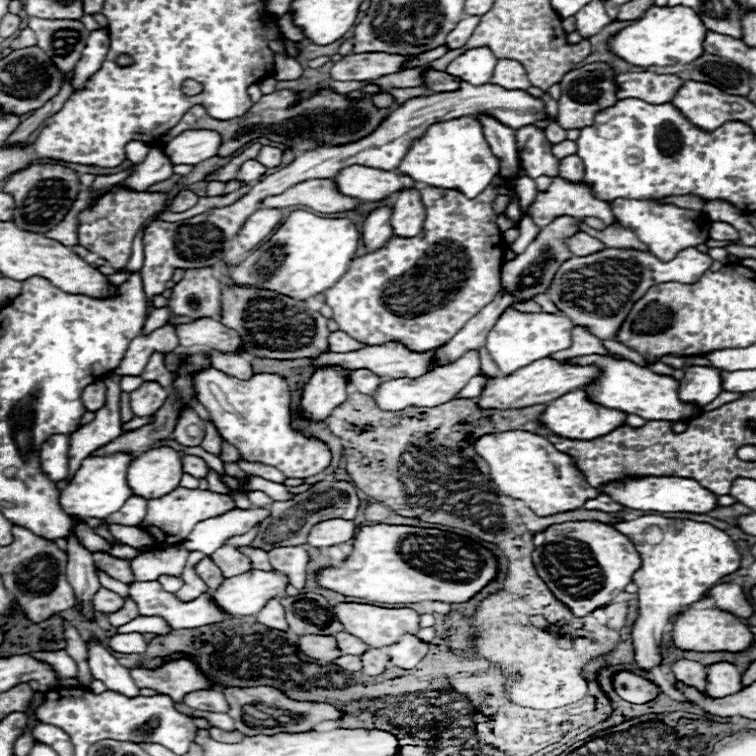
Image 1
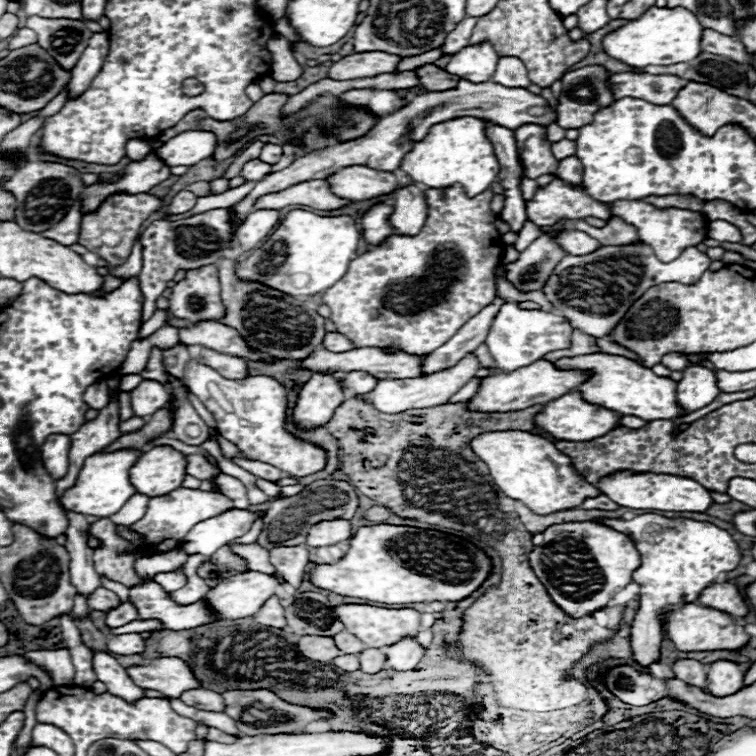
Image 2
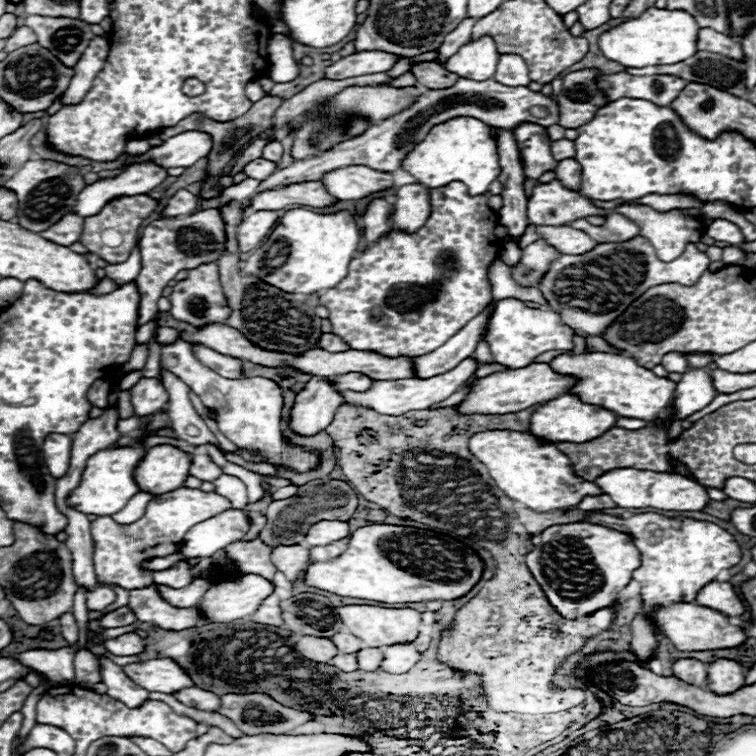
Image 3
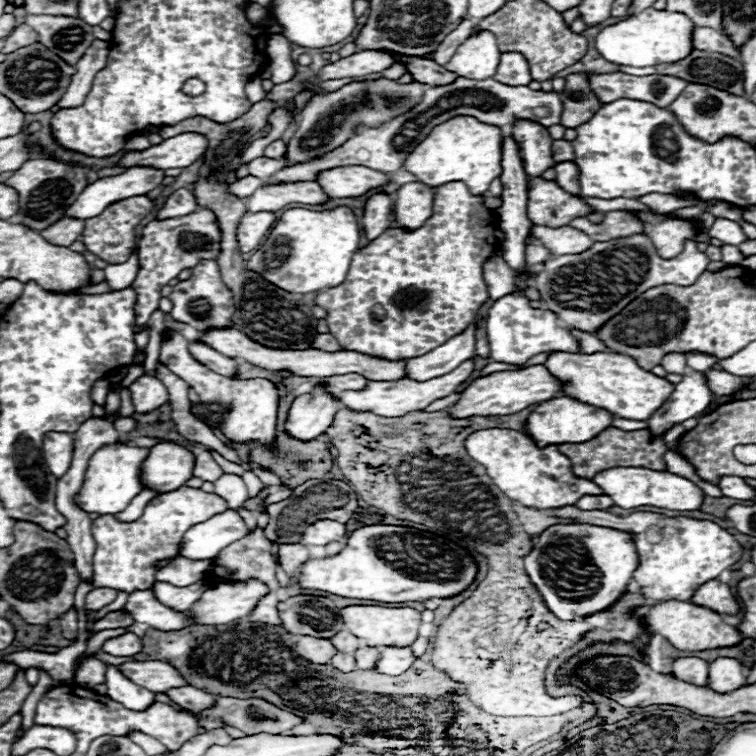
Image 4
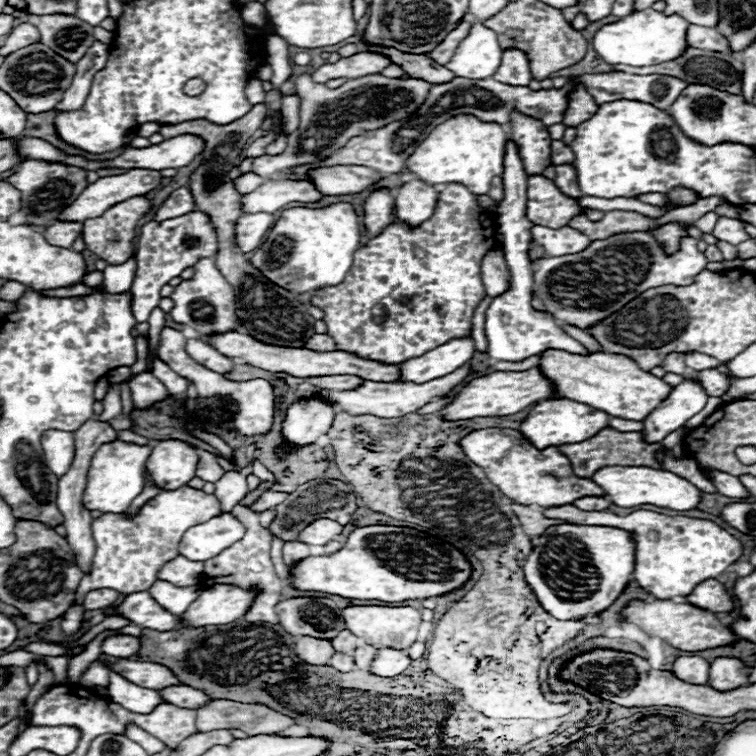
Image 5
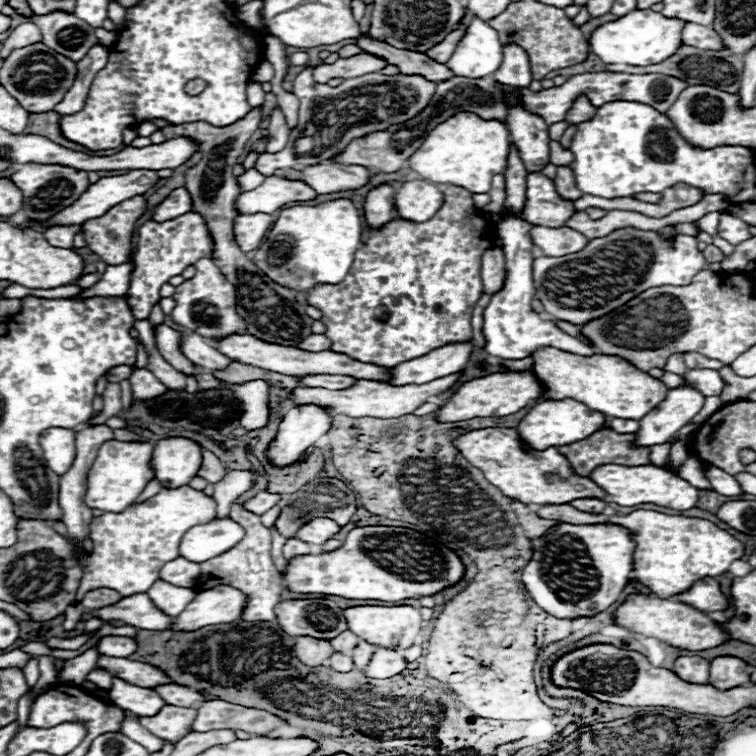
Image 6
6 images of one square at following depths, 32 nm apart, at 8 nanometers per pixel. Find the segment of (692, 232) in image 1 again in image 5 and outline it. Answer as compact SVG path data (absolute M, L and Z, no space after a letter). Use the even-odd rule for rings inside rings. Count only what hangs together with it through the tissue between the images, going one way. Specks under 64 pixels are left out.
M668 222L668 224L662 224L660 228L648 230L648 232L656 238L656 242L662 246L662 250L670 256L680 250L680 240L684 236L688 236L682 222Z

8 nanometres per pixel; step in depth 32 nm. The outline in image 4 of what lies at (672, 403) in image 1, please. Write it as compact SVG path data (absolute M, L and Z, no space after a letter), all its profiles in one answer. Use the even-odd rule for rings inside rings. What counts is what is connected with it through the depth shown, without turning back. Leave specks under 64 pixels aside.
M556 352L546 362L548 370L558 376L560 380L566 380L564 394L572 396L584 404L608 410L610 414L618 418L630 418L630 420L648 420L662 404L672 396L674 384L666 378L658 378L652 372L640 368L636 360L624 356L624 354L612 354L612 352L594 352L594 354L566 354Z

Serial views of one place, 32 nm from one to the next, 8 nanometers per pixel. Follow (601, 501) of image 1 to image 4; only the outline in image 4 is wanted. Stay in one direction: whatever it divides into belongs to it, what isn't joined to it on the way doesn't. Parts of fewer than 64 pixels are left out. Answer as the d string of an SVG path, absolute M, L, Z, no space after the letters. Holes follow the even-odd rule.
M584 496L580 498L580 502L576 502L578 510L606 510L614 506L614 502L608 496Z

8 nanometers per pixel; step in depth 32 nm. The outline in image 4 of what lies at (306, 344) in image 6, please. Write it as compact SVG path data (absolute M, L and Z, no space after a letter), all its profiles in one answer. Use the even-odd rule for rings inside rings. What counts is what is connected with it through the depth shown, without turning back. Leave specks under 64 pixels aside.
M318 334L312 342L312 348L318 348L318 350L326 350L326 352L338 352L338 350L344 350L340 346L340 342L332 336L332 334Z

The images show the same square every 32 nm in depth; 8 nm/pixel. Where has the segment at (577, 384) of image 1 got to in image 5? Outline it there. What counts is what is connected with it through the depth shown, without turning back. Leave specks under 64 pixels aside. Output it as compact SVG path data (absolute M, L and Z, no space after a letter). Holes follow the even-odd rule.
M534 366L530 370L522 370L522 372L492 372L488 376L468 382L456 394L454 402L450 402L442 410L442 414L448 420L468 420L474 416L508 416L508 414L516 414L516 412L524 410L530 404L538 404L542 400L552 398L554 392L556 390L554 390L552 382L542 374L542 370L538 366Z

